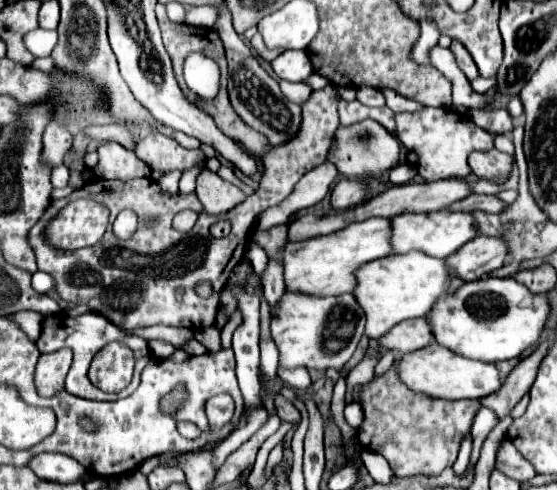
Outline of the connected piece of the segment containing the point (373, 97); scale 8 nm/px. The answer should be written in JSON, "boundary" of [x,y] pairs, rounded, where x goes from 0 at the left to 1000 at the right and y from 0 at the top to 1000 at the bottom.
{"boundary":[[[643,176],[639,180],[639,200],[657,212],[657,216],[689,216],[689,196],[679,180],[664,180],[664,176]]]}

